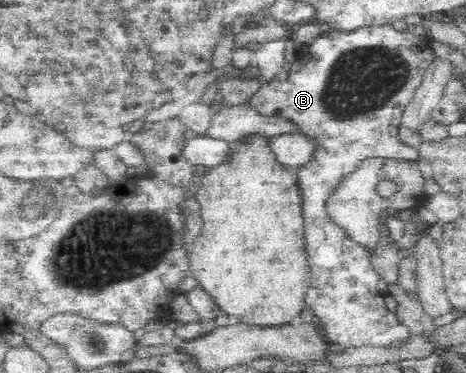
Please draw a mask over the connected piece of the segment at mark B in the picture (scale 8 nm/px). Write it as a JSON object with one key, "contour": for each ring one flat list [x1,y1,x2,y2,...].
{"contour":[[391,24,366,25,350,32,344,32,343,30,331,28,328,32,321,33,319,37,314,39,310,45,300,46,298,58,287,68,288,78,286,80,279,81,273,78,270,82,263,84,258,89,258,92,249,99,251,106,255,107,255,109,257,109,258,112,261,112,261,114,265,114,267,116,281,115,285,116,285,118,291,118,293,122,299,124,299,128,301,128,301,131,299,132,301,132,301,134,305,134,305,136,310,138,310,140,315,144,315,155,313,156,313,159,309,161,309,163,303,165,303,168,299,169,299,172,297,173,299,190,301,190,303,196,302,214,303,217,305,217,305,219,303,219,304,234,306,237,307,264,310,268,311,277,311,285,307,289,304,303,305,308,319,318,320,326,325,330,325,333,330,340,330,344,342,345,344,348,383,347,397,349,397,347,403,347,403,345,409,344,410,338,412,337,409,329,399,320,396,312,390,311,387,307,385,307,385,298,389,295,389,285,385,284,381,280,381,277,379,277,379,275,375,272,375,269,372,267,370,261,371,251,365,249,361,244,353,241,349,236,347,236,343,228,339,228,337,224,333,223,329,214,325,211,324,204,327,196,332,192,335,184,340,180,340,177,349,173,351,170,354,170,358,163,366,157,386,157,407,161,417,161,419,159,418,153,414,149,405,147,402,143,400,143,400,141,398,141,398,135,396,134,396,127,400,124,403,108,409,103,409,101,411,101,416,89,419,87,421,73,425,73,426,71,423,69,423,53,421,53,421,49,415,49,413,45,411,45,411,49,409,49,411,59,409,59,409,63,405,61,405,65,403,65,403,43,405,43,403,32,409,31,397,31,391,27]]}

